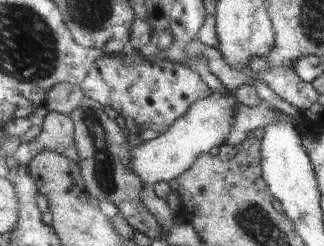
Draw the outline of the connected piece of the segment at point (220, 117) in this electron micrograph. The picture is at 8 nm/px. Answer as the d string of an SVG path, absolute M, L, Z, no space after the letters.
M223 85L221 91L214 91L212 95L194 103L189 114L178 120L168 132L151 141L135 143L133 166L144 179L146 186L153 186L158 182L172 182L180 178L203 154L212 152L216 146L220 148L226 144L231 138L240 107L236 90L229 91Z

